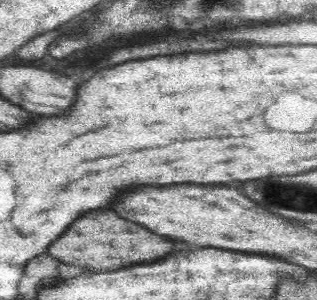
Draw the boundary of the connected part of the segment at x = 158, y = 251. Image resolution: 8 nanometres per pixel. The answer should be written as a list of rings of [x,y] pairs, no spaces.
[[[103,211],[103,215],[87,215],[87,219],[79,219],[79,223],[71,225],[61,237],[63,239],[55,239],[44,253],[64,263],[91,271],[139,266],[139,263],[155,262],[179,251],[177,243],[167,241],[165,236],[157,235],[138,223],[123,219],[114,211]]]

